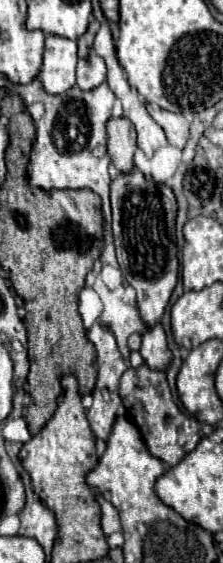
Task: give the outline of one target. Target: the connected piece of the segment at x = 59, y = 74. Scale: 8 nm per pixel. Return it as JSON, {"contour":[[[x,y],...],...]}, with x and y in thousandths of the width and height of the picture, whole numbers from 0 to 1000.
{"contour":[[[202,62],[193,119],[166,133],[193,147],[193,158],[229,169],[265,169],[318,158],[336,151],[336,115],[345,76],[265,62]]]}

